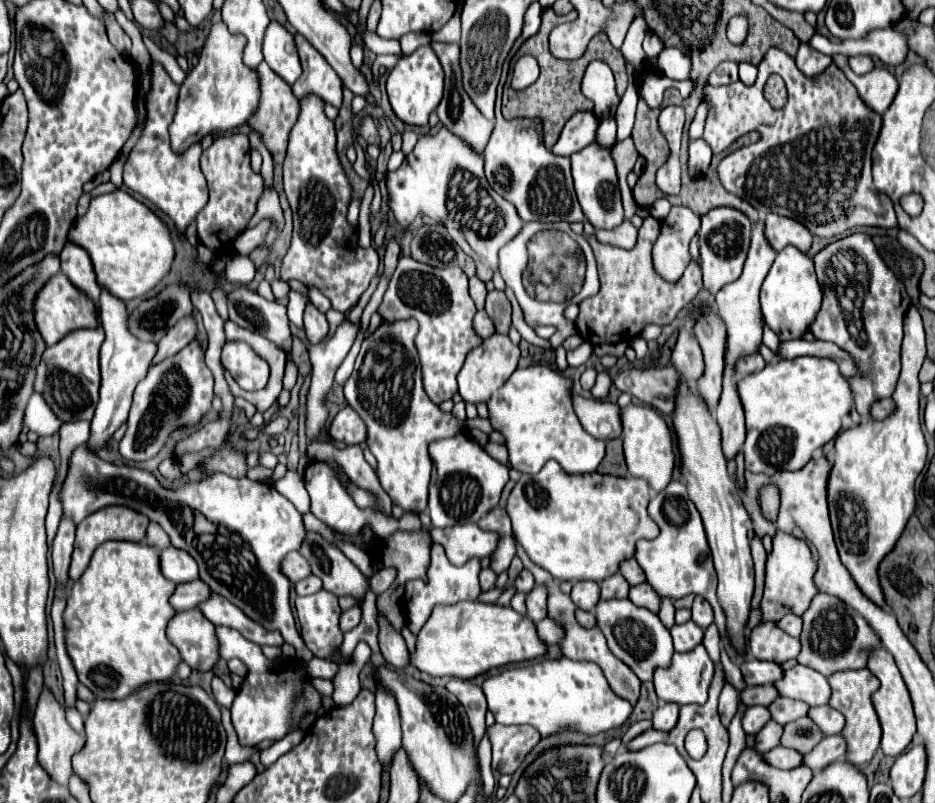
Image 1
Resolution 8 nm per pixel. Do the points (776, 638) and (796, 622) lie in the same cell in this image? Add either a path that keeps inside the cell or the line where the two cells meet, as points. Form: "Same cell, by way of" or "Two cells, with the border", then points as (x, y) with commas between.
Two cells, with the border (776, 622), (776, 625), (779, 628), (782, 628), (782, 631), (785, 631), (788, 635), (791, 635), (792, 637), (799, 638)

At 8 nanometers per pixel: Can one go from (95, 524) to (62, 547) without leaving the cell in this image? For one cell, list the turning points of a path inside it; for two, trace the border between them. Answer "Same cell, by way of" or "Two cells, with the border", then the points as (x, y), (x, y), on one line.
Two cells, with the border (70, 583), (68, 571), (70, 568), (71, 556), (73, 553), (77, 524)

